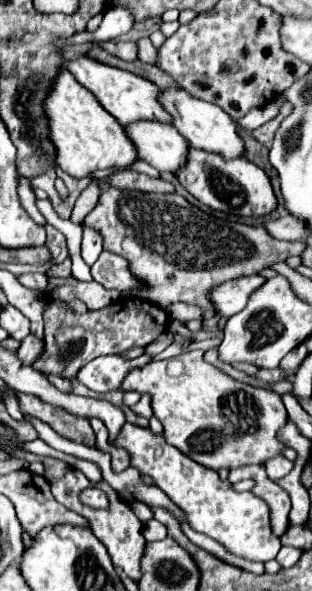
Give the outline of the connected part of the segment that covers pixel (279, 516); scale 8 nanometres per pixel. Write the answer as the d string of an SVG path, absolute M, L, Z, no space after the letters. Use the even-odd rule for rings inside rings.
M263 465L237 467L229 473L229 481L235 483L235 481L241 481L241 479L253 479L255 481L255 487L251 491L269 505L271 529L277 537L281 537L289 527L289 511L291 511L289 495L277 483L273 483L267 477Z

